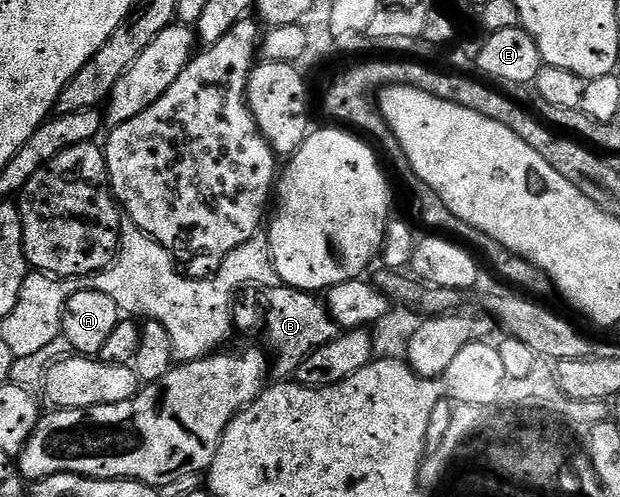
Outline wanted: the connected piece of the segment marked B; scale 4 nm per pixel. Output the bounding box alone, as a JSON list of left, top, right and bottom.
[234,284,342,379]

